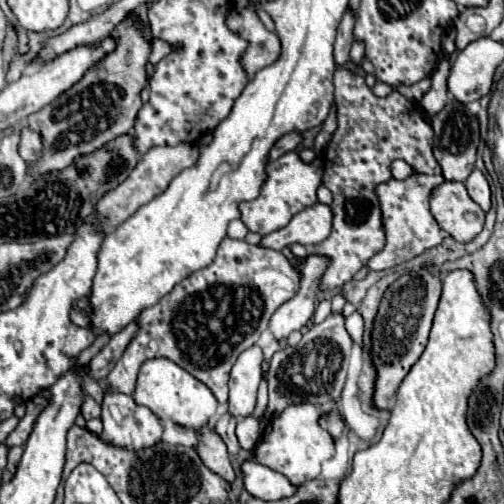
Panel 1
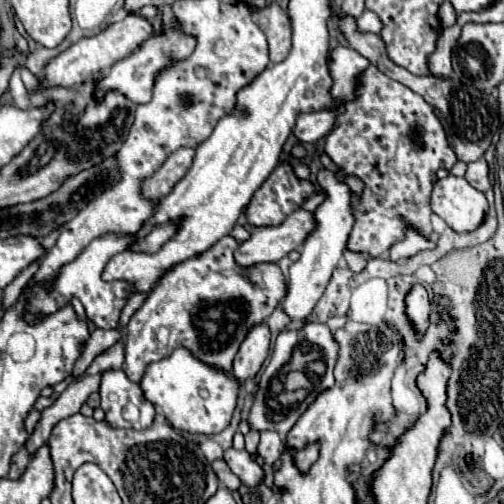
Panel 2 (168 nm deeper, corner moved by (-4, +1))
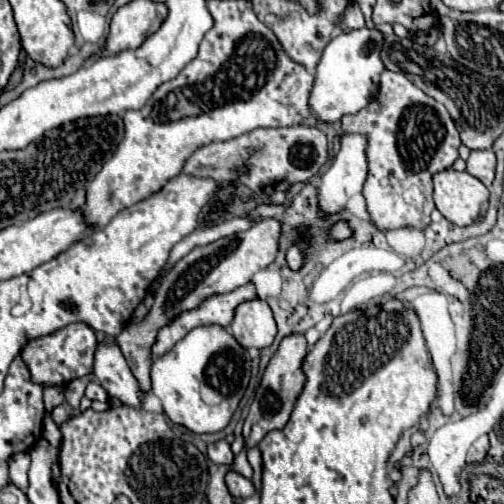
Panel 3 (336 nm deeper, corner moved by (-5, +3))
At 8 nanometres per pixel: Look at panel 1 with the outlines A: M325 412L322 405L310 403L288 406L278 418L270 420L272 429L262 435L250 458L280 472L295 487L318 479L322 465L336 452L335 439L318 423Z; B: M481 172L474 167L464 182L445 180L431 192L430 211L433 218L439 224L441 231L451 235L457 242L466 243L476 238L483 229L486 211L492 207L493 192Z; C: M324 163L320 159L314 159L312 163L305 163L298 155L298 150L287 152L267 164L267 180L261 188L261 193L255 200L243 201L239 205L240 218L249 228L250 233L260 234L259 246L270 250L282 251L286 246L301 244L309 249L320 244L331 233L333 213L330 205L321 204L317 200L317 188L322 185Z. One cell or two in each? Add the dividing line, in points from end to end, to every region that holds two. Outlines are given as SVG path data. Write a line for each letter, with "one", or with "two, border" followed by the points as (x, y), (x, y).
A: one
B: two, border (464, 182), (468, 195), (485, 211)
C: two, border (318, 201), (301, 209), (283, 227), (266, 233), (261, 237)

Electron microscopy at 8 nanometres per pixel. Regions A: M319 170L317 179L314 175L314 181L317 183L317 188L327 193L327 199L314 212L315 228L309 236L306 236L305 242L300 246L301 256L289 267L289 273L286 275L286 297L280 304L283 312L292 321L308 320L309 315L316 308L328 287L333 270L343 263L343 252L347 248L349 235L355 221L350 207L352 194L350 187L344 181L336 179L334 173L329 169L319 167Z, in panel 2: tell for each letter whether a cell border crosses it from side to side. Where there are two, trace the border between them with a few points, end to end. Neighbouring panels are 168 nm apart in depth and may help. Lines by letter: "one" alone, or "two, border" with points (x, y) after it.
A: one

